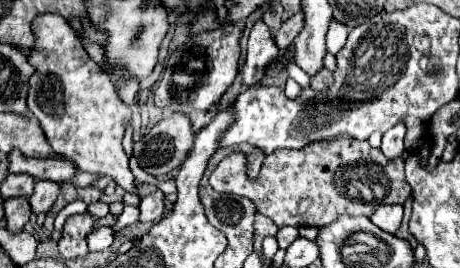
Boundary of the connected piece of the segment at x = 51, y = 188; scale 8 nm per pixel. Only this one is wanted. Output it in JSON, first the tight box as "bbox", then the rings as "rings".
{"bbox":[29,180,59,214],"rings":[[[39,180],[35,184],[35,190],[33,194],[29,196],[29,204],[33,208],[35,214],[41,214],[41,212],[49,212],[53,202],[57,200],[57,194],[59,194],[59,184],[57,182],[47,182],[47,180]]]}

